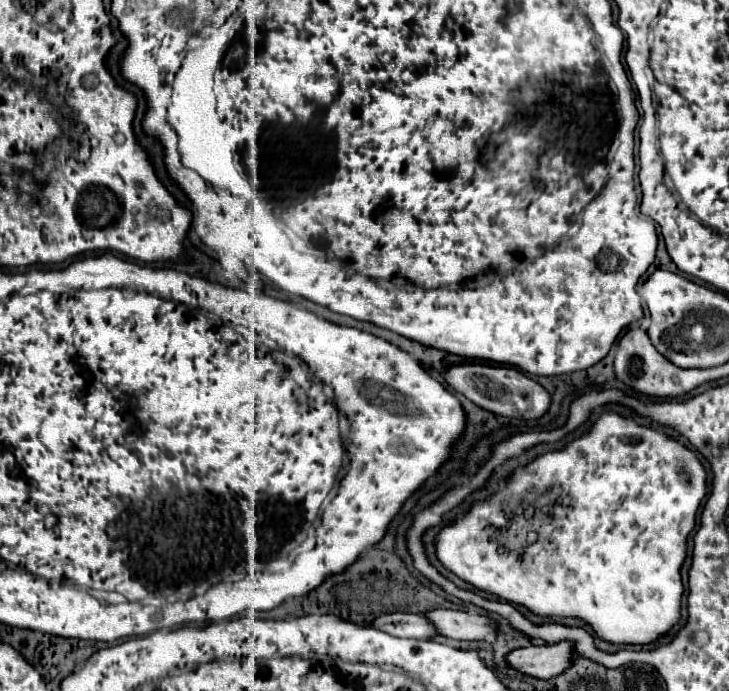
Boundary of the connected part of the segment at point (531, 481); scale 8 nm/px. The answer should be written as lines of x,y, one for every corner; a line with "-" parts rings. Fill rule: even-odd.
606,412
600,416
600,420
594,424
594,428
584,434
582,438
576,438
572,444
568,444
564,450
554,450
538,456
530,464
514,470
502,488
488,498
482,498
464,516
458,516
452,526
442,528
438,540
436,540
436,556
442,562
444,568
460,576
462,580
474,584
476,588
484,592
492,592
500,596
506,602
522,604
530,608
534,614
540,616
576,616
588,622
594,632
608,642
614,644
650,644
664,636
680,618
680,598
682,598
682,578
680,578
680,566
686,558
686,538
694,528
696,510
706,496
706,472
704,466
698,460
698,454
680,442
666,436
660,428
644,428
636,422
622,418
614,412
-
490,530
496,530
498,542
492,540
-
506,538
514,538
522,544
520,552
510,552
502,544

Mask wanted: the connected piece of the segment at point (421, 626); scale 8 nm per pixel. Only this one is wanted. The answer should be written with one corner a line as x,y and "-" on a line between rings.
386,614
380,616
374,626
378,630
390,632
398,638
414,638
414,640
434,640
438,634
438,630
434,628
434,624
420,616
420,614

